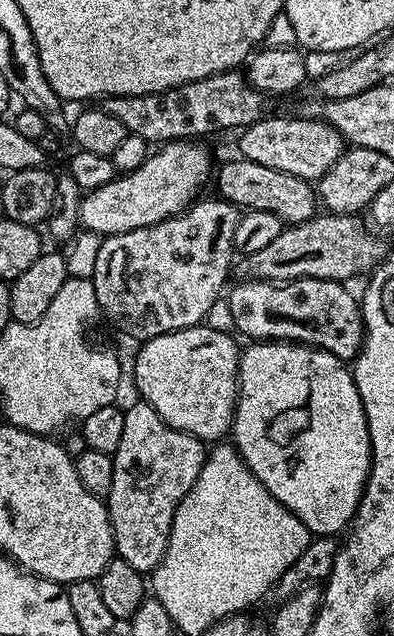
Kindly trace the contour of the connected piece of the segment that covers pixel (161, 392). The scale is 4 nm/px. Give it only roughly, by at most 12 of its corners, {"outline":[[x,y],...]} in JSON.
{"outline":[[205,324],[147,338],[137,397],[172,428],[231,433],[240,346]]}

